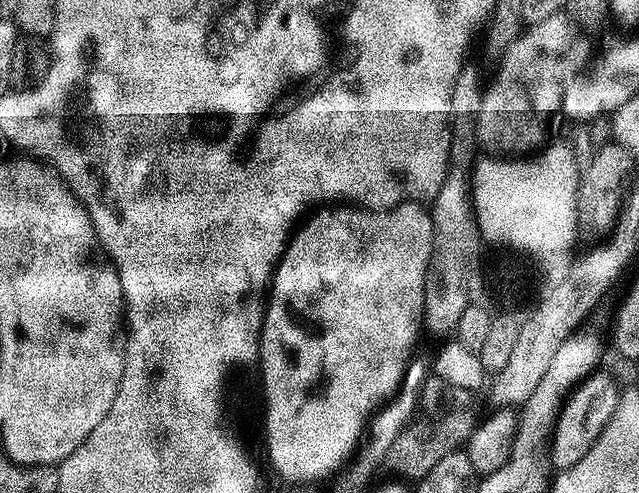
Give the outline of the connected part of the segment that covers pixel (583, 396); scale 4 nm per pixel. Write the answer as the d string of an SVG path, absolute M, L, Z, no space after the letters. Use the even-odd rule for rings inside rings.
M589 375L568 392L559 415L556 417L556 424L550 437L550 460L555 467L557 464L557 469L565 470L572 468L575 464L581 464L586 458L586 454L598 442L601 434L609 427L617 408L620 406L621 389L616 389L616 384L610 377L596 375Z

